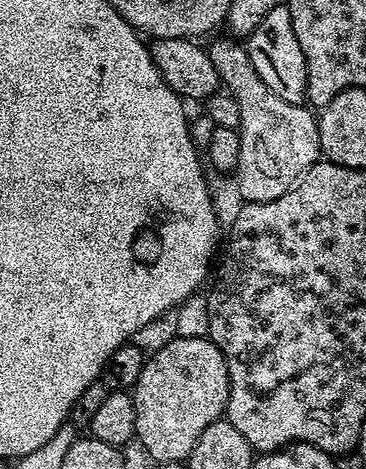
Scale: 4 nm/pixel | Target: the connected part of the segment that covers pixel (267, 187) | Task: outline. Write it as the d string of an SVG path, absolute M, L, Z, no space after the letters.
M234 39L215 40L206 45L209 58L219 75L220 85L237 102L239 111L239 127L241 138L241 158L237 162L233 176L239 179L239 192L246 203L269 202L273 198L281 198L299 179L321 160L321 142L319 141L319 125L317 116L310 107L303 104L285 102L278 94L273 94L265 82L261 82L261 74L253 70L253 62L247 57L246 47Z

